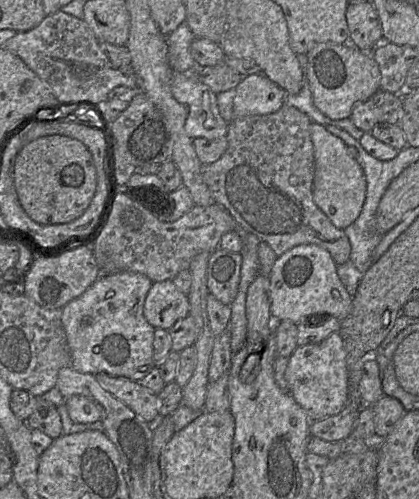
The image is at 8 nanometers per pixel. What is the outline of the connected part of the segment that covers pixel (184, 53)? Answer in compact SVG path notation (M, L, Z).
M185 21L166 36L168 62L173 72L191 72L199 69L190 53L190 46L195 38Z

